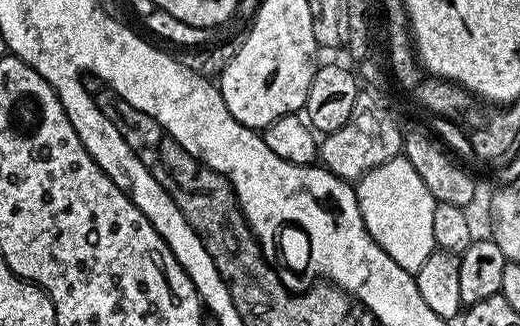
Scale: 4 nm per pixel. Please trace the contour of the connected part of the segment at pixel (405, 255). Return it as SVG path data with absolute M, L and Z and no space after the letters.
M404 156L393 157L370 173L364 173L355 188L363 223L375 243L379 243L379 247L399 263L399 267L415 275L435 252L431 231L435 202L431 191L427 191L427 183L419 179L419 171L415 171Z

